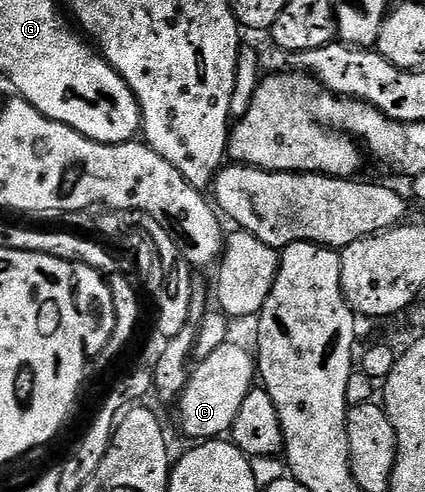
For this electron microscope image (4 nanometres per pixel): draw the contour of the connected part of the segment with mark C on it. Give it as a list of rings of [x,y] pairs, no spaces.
[[[229,341],[218,345],[210,357],[199,360],[191,368],[188,388],[179,396],[180,403],[180,427],[192,438],[192,441],[207,441],[227,436],[234,425],[234,417],[238,417],[238,409],[242,409],[242,401],[251,393],[258,379],[258,363],[252,355],[240,343]]]

